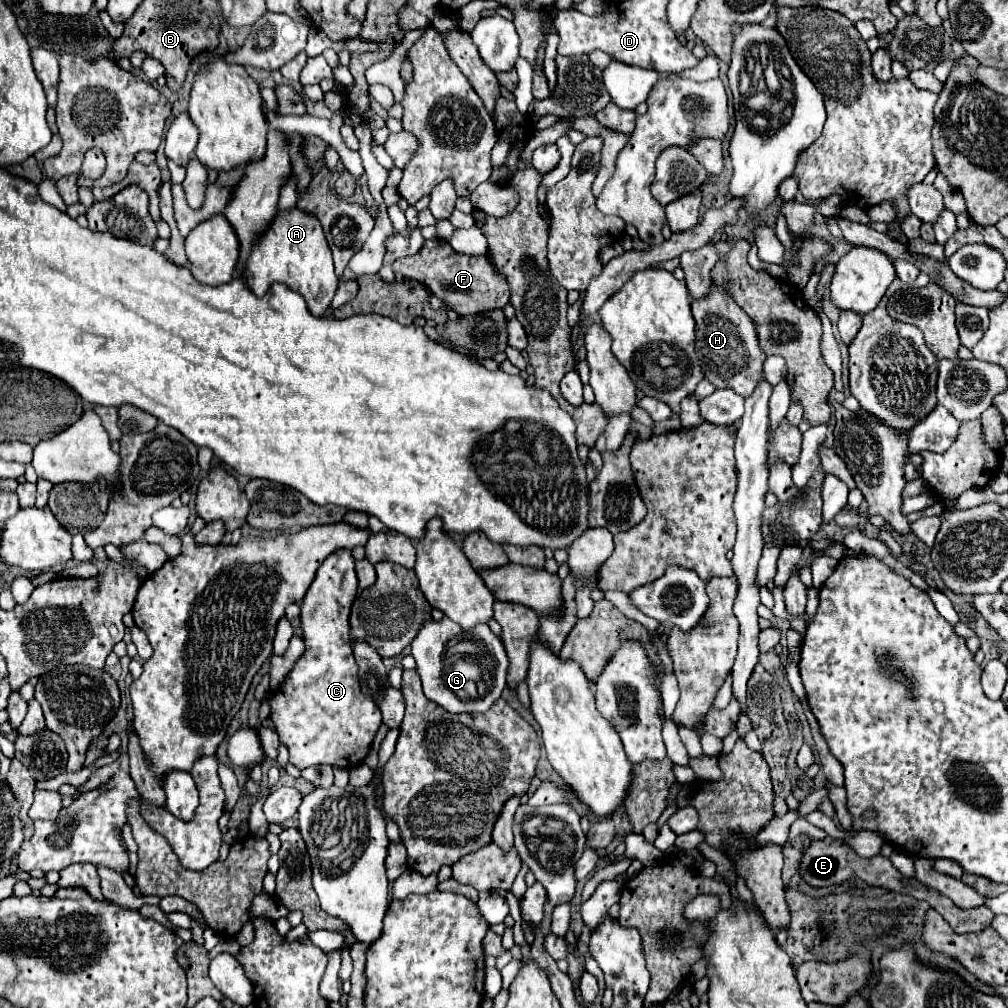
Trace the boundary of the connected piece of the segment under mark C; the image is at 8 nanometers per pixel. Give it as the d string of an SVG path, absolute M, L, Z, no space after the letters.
M338 550L330 554L322 566L316 572L314 582L310 584L306 596L302 598L300 606L300 626L302 626L302 640L306 644L304 654L296 660L292 670L286 674L284 682L280 688L272 694L270 698L270 716L276 734L280 736L280 742L288 748L290 762L298 768L304 770L308 766L318 766L318 764L330 764L330 766L340 766L340 768L354 768L364 762L364 758L370 752L372 740L382 724L380 710L376 704L366 698L360 690L360 680L358 680L358 666L354 662L352 654L352 638L350 638L350 608L358 592L358 578L354 572L354 558L350 550Z

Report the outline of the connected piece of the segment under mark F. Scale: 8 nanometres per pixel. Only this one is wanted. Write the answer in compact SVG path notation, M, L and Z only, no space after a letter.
M440 238L426 240L416 254L398 258L394 262L394 272L400 274L402 278L414 278L426 284L426 288L434 296L442 298L460 316L472 316L472 314L504 308L510 300L508 282L496 270L496 266L488 262L488 256L472 258L468 254L460 254L446 240Z

